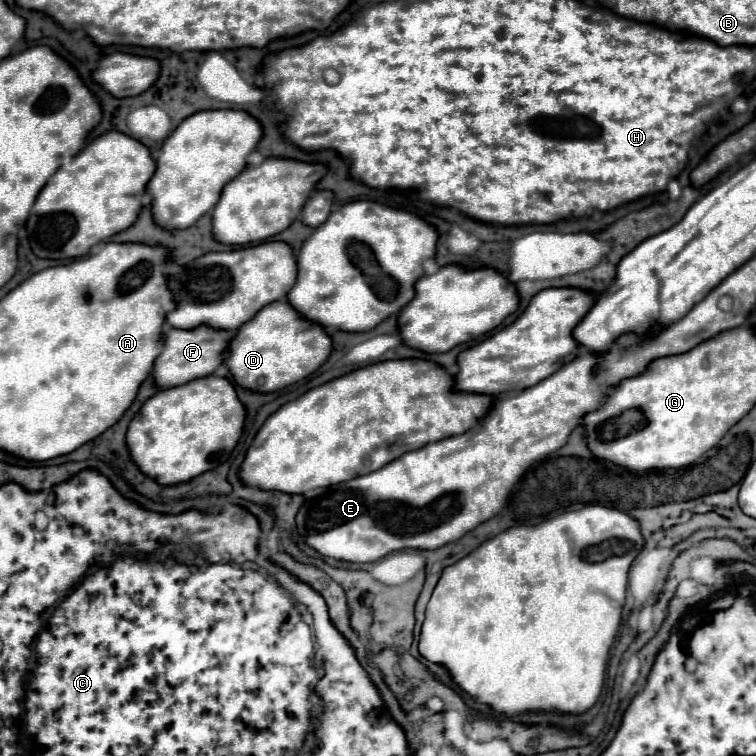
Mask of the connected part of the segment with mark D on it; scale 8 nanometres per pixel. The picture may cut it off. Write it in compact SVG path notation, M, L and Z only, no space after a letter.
M274 301L254 319L246 321L232 337L228 343L228 355L224 359L224 365L232 373L236 385L248 391L256 393L272 393L280 391L310 373L314 373L330 355L332 351L332 341L326 335L326 331L302 319L288 301Z

